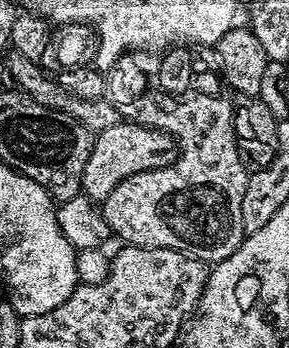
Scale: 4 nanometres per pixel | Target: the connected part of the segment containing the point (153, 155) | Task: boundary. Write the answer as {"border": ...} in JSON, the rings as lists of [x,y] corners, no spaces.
{"border":[[[121,119],[113,127],[105,127],[105,131],[94,134],[94,139],[93,151],[89,151],[89,159],[85,159],[81,175],[82,196],[88,197],[93,203],[101,203],[107,198],[119,181],[141,171],[173,165],[177,156],[176,139],[170,134],[134,121]]]}

